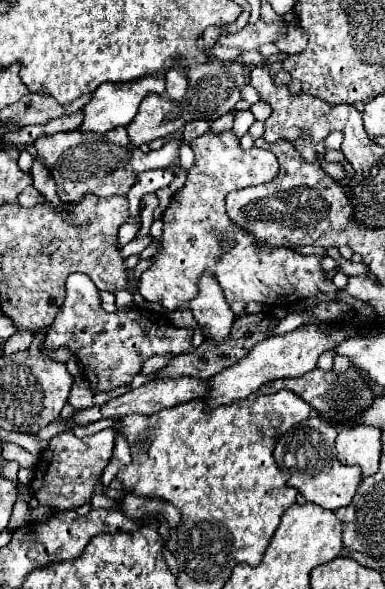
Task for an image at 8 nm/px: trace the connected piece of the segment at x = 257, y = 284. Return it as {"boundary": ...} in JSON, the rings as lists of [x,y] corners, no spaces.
{"boundary":[[[207,131],[191,143],[195,163],[189,169],[187,183],[179,189],[163,213],[161,251],[153,257],[155,263],[139,279],[139,295],[147,301],[161,303],[169,311],[187,309],[185,305],[197,295],[199,275],[211,271],[231,301],[259,301],[265,305],[291,307],[301,299],[323,292],[328,298],[336,297],[339,289],[325,279],[322,258],[299,255],[293,249],[259,249],[255,237],[239,229],[225,211],[225,195],[233,189],[269,183],[277,171],[277,157],[265,149],[241,149],[233,131]]]}

